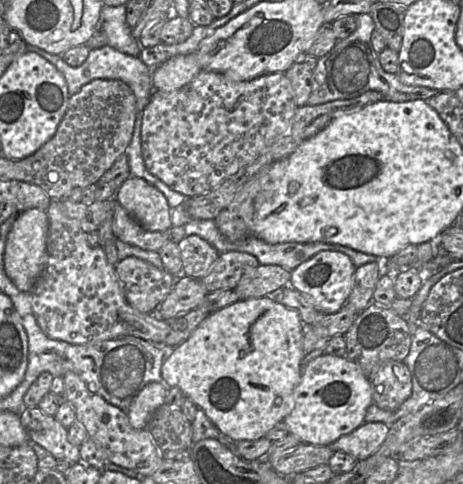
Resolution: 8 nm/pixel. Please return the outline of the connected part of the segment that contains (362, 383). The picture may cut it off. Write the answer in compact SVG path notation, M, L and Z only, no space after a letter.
M322 354L311 360L303 369L301 380L293 391L294 408L284 418L289 434L295 435L301 443L316 446L328 446L341 436L354 431L364 422L367 408L372 400L372 387L361 368L345 357Z

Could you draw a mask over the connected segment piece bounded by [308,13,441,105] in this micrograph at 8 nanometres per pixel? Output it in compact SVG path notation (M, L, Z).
M369 13L357 14L357 28L348 37L338 40L332 50L318 59L313 69L312 90L309 105L320 105L335 100L353 99L367 91L382 93L386 100L407 102L417 99L427 100L441 91L423 86L411 86L403 83L398 74L386 72L380 63L379 54L372 45L372 32L375 22Z

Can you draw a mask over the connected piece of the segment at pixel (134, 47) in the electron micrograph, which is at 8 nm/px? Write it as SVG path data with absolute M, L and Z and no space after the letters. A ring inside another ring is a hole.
M103 5L100 14L99 29L106 35L108 45L116 50L137 57L141 46L132 35L126 21L126 6Z

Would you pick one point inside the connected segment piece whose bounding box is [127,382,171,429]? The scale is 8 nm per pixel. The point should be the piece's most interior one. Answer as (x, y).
(152, 396)

